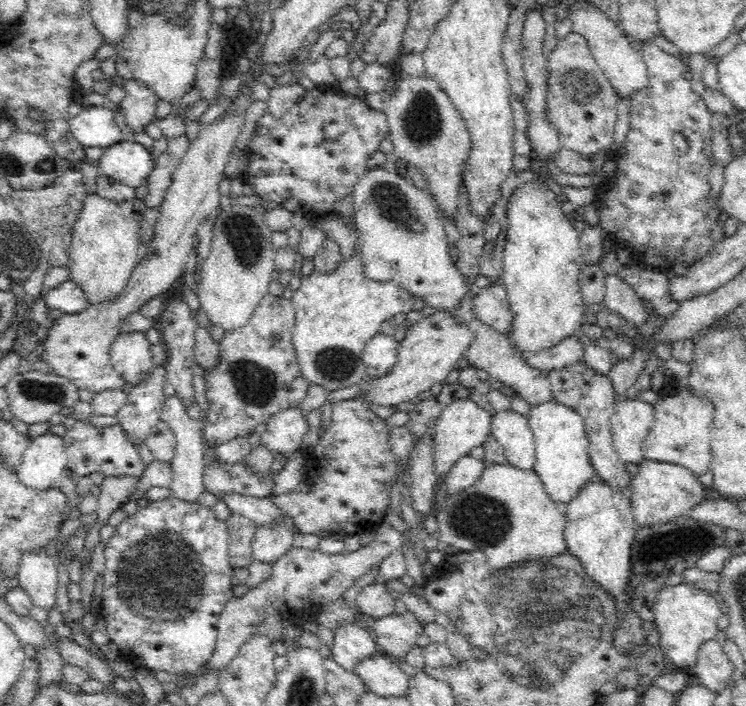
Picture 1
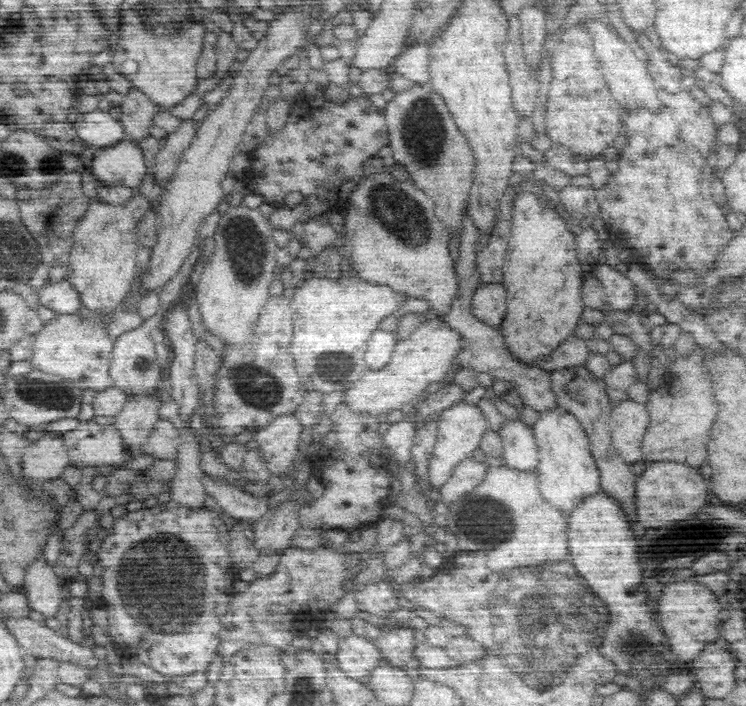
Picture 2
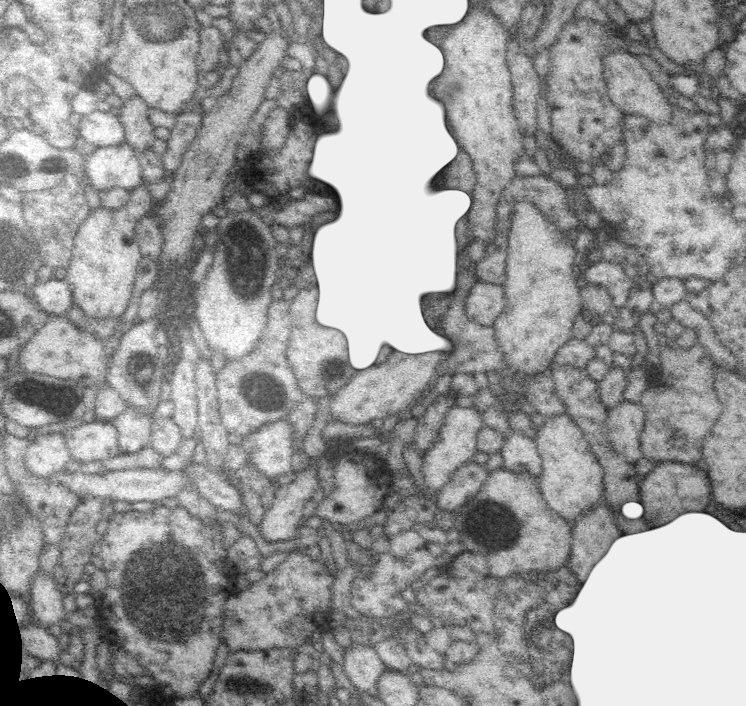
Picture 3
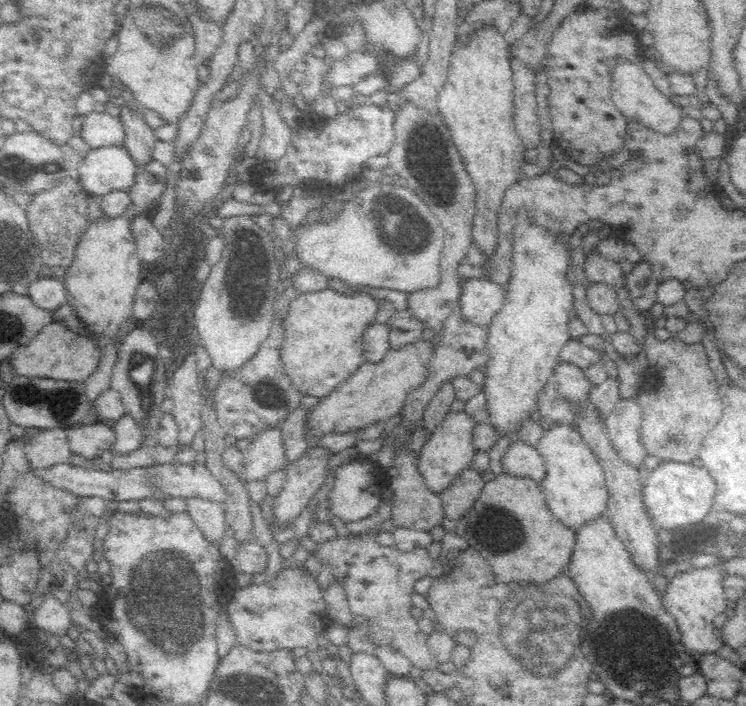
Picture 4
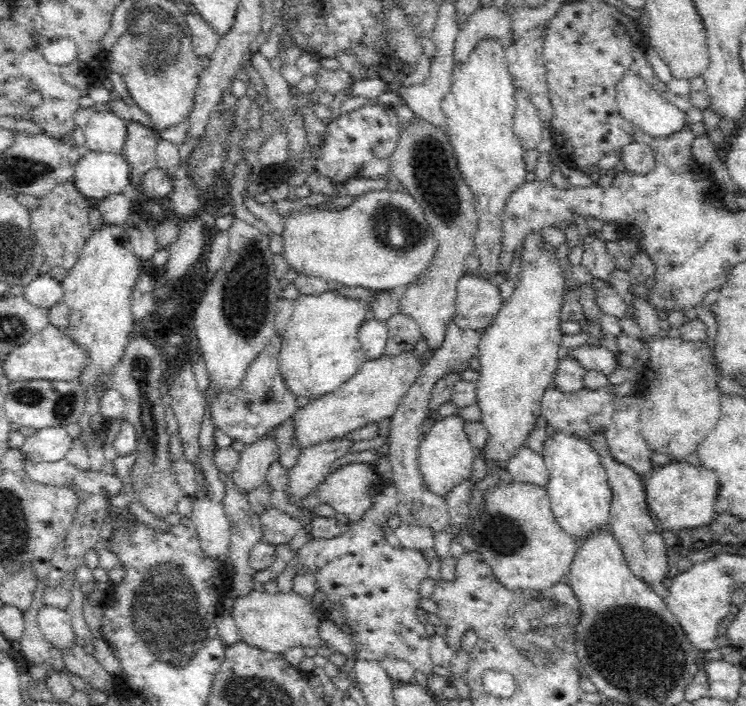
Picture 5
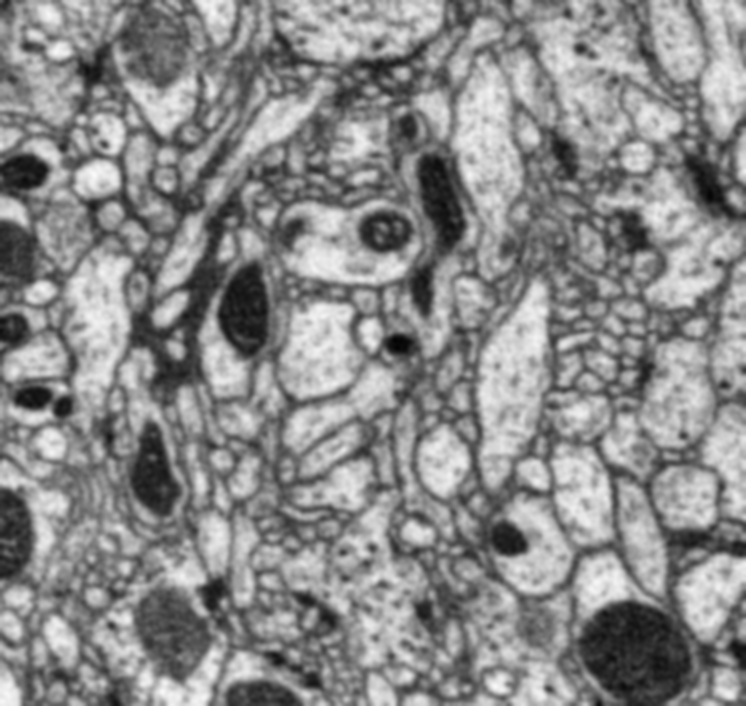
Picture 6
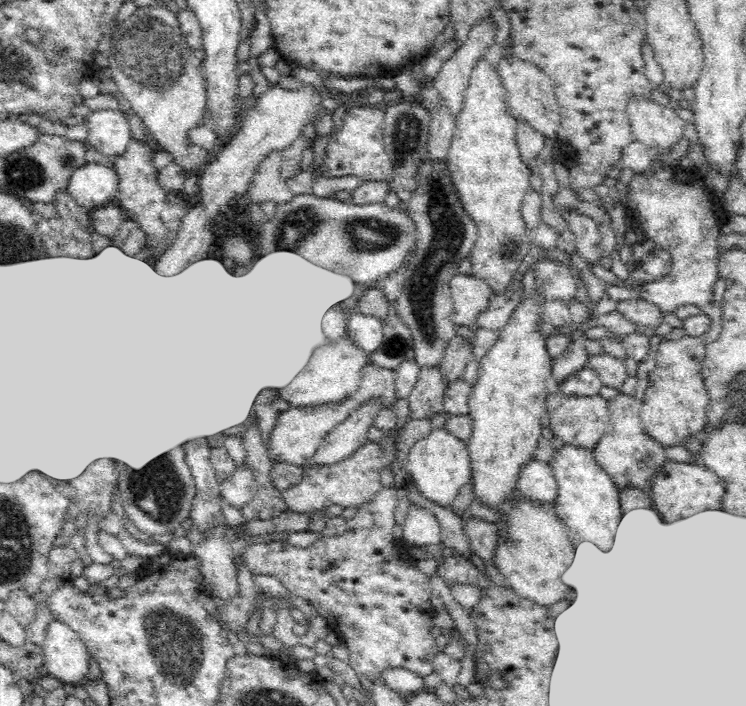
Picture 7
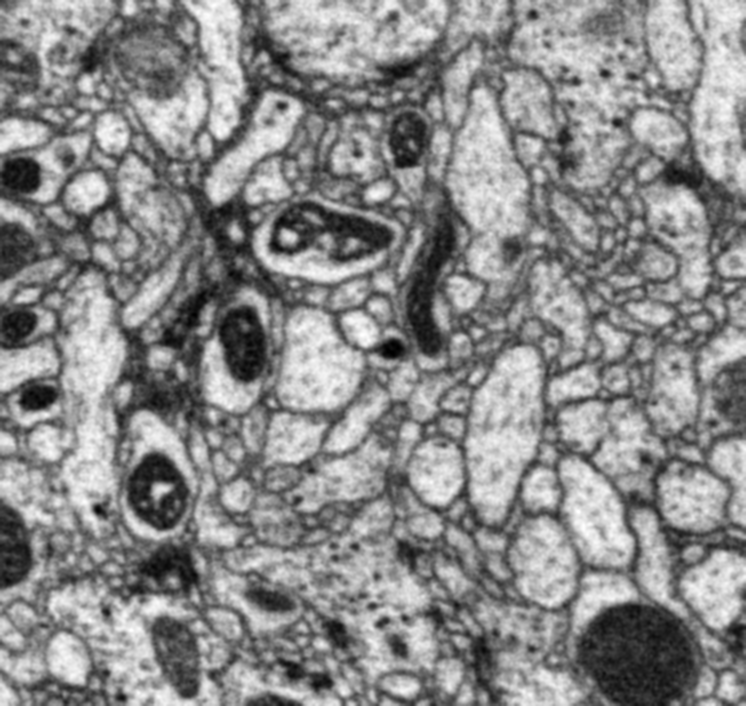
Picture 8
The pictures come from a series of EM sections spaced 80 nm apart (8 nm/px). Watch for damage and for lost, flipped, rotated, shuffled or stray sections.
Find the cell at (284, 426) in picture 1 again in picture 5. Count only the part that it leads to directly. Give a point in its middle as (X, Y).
(255, 461)

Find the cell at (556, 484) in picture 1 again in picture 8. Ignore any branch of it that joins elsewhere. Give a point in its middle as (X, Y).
(592, 507)

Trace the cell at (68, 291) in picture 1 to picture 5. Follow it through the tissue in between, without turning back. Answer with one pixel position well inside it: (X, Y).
(45, 293)

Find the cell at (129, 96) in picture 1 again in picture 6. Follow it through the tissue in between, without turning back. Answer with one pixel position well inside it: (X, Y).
(159, 213)

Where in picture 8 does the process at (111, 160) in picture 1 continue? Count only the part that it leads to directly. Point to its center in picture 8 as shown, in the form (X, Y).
(89, 190)

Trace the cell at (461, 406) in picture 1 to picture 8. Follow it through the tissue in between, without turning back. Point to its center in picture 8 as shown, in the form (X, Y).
(436, 471)

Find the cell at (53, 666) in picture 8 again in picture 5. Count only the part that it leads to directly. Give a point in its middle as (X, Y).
(55, 623)

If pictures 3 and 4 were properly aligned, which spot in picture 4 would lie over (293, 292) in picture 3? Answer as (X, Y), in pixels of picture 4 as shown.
(293, 292)

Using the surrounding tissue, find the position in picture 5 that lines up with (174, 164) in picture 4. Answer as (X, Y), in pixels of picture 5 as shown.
(174, 164)

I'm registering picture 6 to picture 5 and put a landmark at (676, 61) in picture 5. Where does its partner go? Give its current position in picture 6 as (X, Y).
(676, 61)

